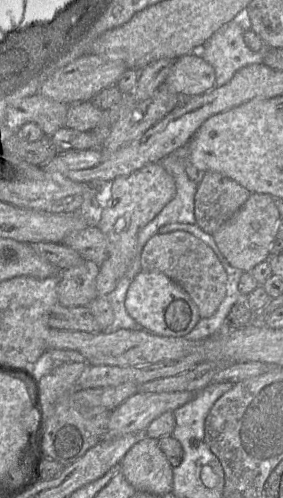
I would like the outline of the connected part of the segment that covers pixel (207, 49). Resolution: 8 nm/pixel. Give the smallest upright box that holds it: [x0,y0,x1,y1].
[198,16,264,87]

